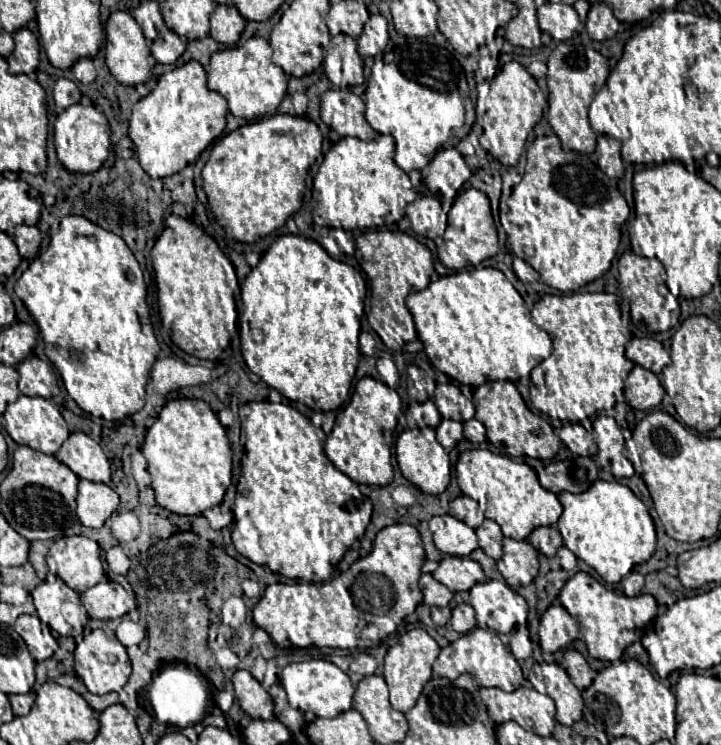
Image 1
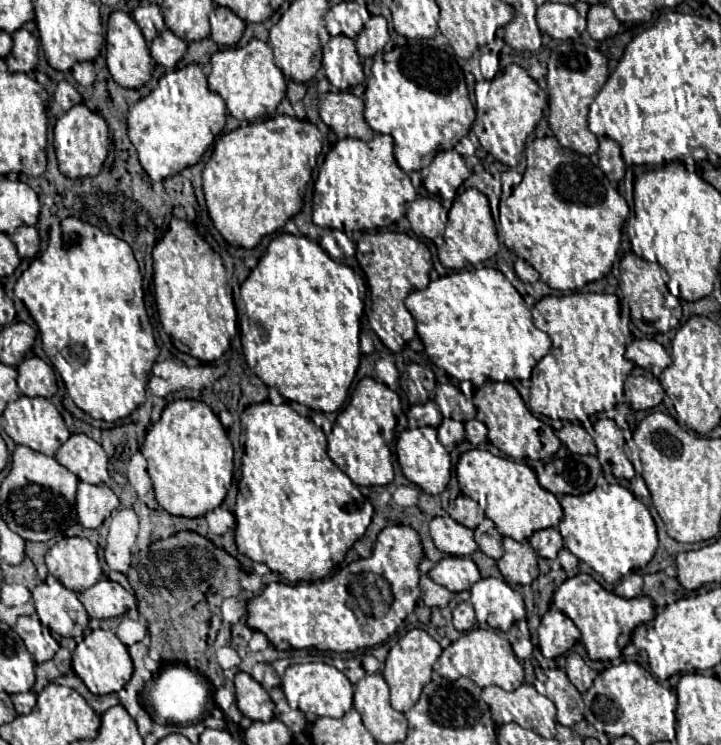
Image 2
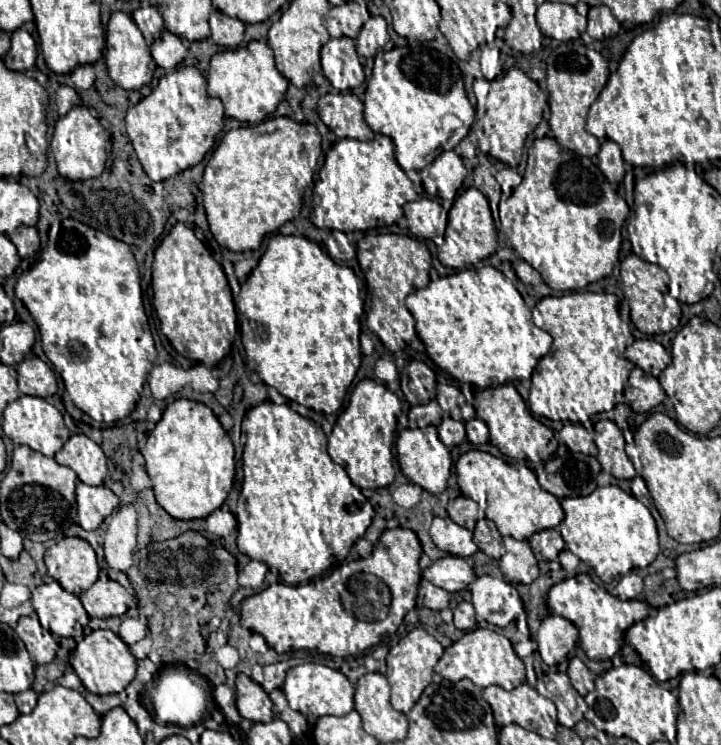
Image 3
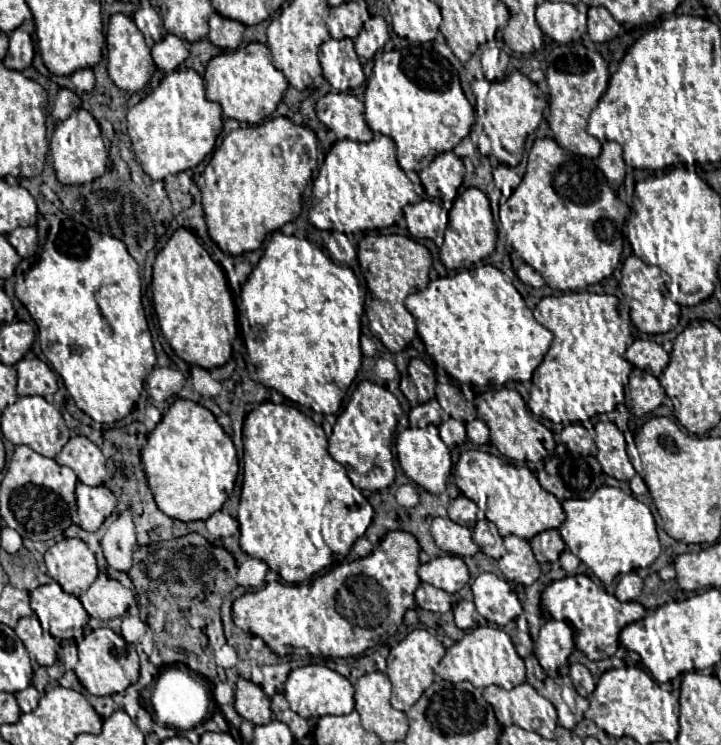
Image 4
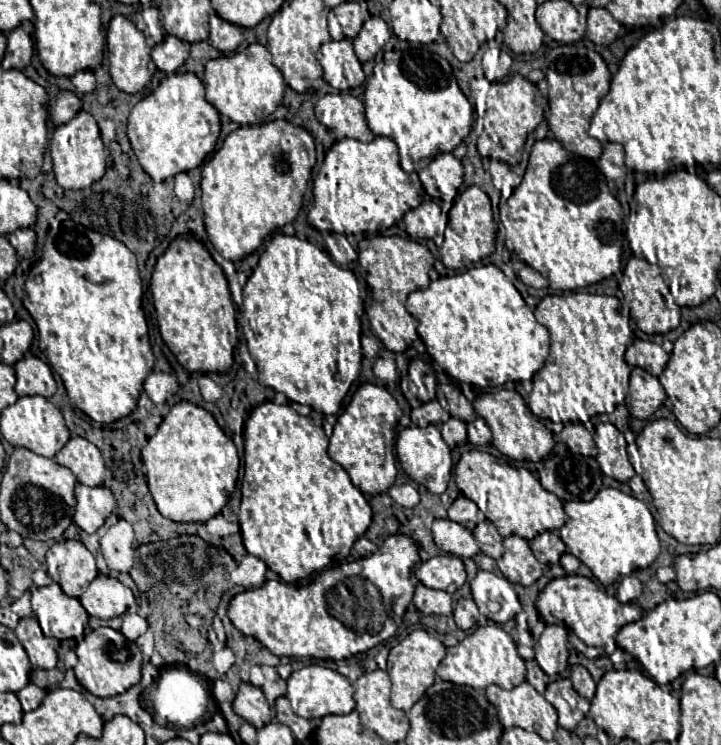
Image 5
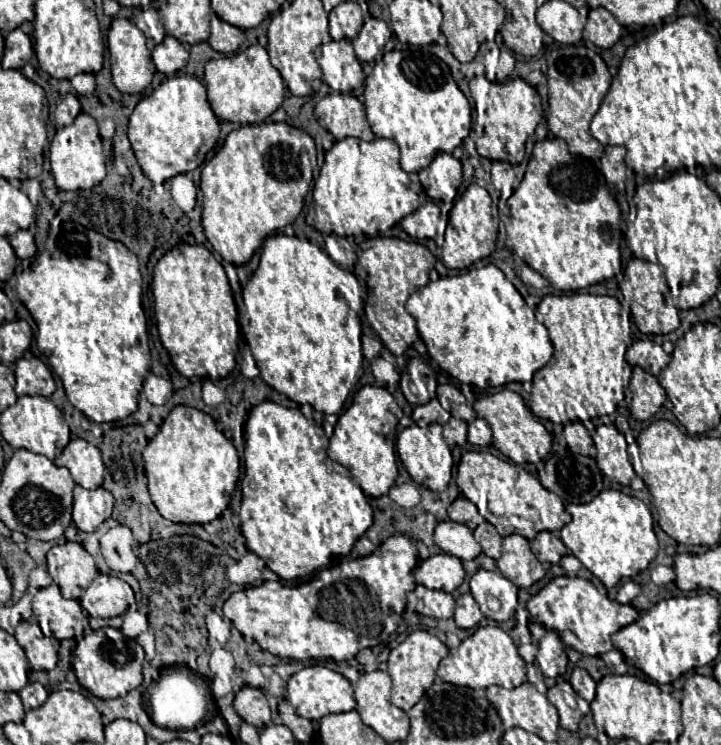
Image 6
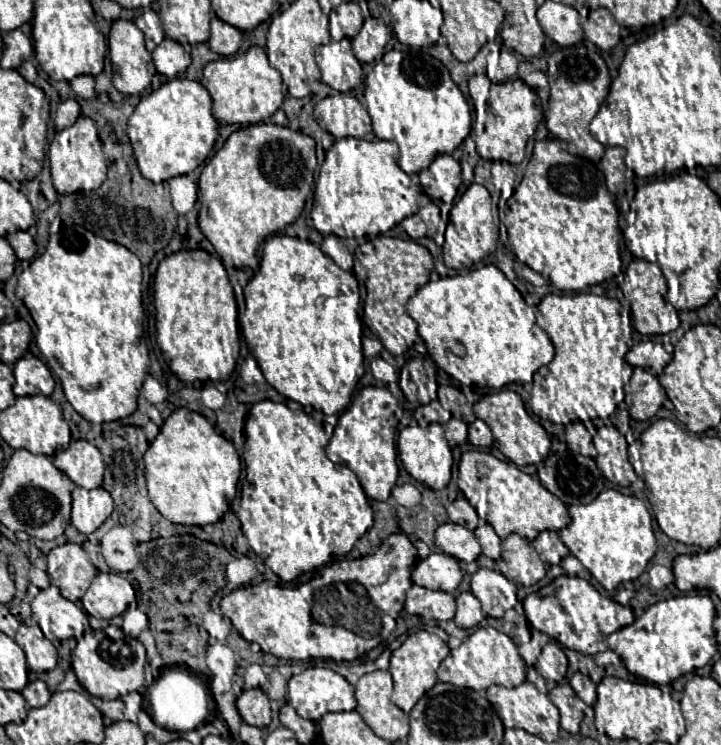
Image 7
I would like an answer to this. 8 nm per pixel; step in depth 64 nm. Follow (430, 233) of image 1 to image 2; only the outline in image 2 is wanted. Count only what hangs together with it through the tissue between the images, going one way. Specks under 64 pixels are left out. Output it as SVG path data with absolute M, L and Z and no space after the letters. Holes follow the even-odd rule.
M418 197L412 204L406 204L405 216L416 236L433 240L442 236L452 207L451 200L432 197Z

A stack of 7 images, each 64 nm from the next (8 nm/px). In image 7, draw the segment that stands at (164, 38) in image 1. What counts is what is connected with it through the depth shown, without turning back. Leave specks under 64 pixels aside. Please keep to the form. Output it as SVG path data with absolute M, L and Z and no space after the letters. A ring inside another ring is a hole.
M166 38L164 44L156 46L156 50L152 52L152 58L154 58L156 70L168 78L182 76L190 64L190 54L176 40L170 40L170 38Z

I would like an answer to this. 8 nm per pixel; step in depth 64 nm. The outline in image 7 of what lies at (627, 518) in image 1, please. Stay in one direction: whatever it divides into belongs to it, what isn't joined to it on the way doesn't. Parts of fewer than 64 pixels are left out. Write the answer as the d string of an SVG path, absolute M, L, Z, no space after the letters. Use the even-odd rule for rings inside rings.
M604 490L590 504L570 506L568 512L572 522L560 532L560 538L606 590L614 590L620 582L638 578L656 554L652 516L646 504L634 496Z

